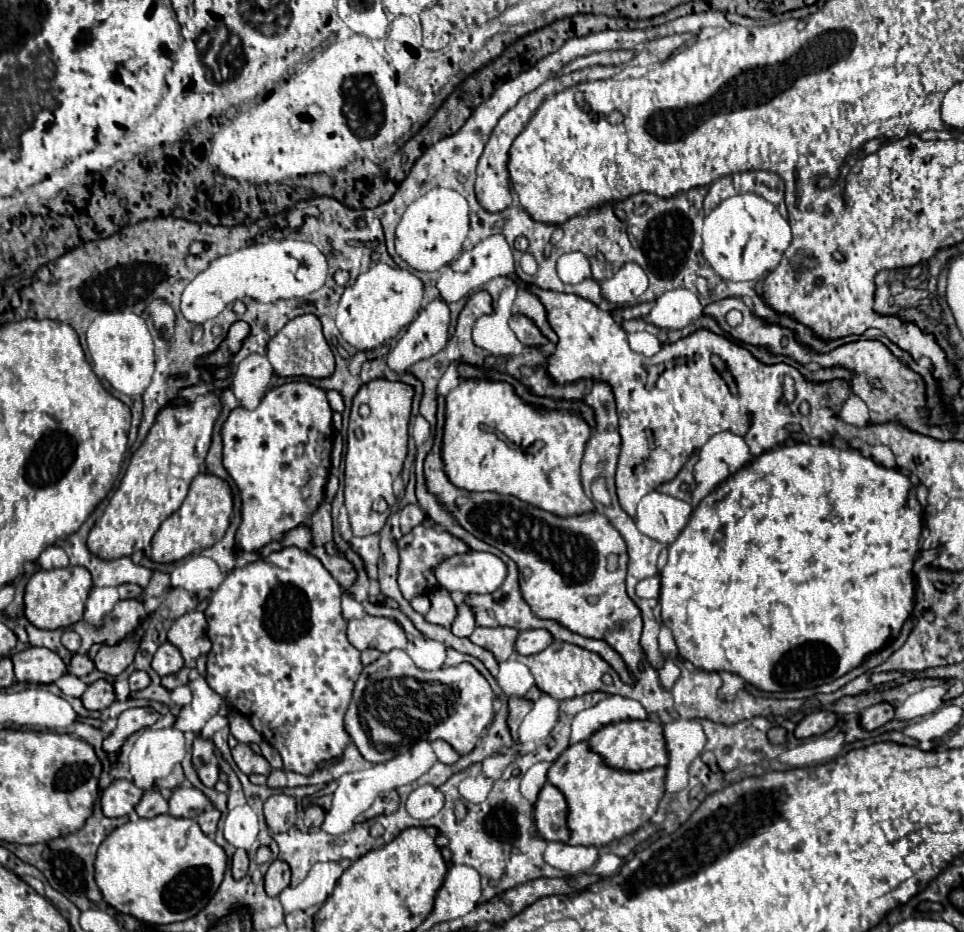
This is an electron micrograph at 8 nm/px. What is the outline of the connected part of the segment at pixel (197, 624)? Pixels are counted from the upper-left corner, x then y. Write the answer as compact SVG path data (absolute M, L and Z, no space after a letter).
M190 611L178 617L168 629L168 641L182 653L184 661L190 665L200 655L210 651L210 641L206 635L206 617L200 611Z

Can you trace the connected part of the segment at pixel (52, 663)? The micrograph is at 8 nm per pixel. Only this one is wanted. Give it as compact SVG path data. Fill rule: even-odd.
M32 647L24 649L20 653L14 653L14 675L20 683L54 683L66 673L64 661L44 647Z

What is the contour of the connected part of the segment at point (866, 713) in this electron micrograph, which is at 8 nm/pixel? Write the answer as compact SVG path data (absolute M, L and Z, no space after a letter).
M878 703L860 713L860 725L864 731L874 731L884 723L892 721L892 717L894 717L894 707L890 703Z

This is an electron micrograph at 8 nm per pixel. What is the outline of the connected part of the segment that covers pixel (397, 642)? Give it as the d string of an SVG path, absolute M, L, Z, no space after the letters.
M362 617L348 621L348 641L364 651L364 649L378 649L388 653L392 649L406 649L406 633L402 627L386 617Z

